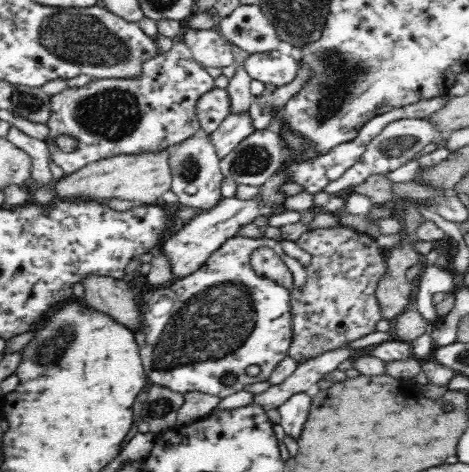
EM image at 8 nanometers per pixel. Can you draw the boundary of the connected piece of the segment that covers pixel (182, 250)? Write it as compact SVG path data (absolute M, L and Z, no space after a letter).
M286 166L279 167L279 171L269 181L259 187L263 197L256 201L239 201L239 199L223 198L215 207L207 211L203 211L201 215L197 215L193 221L189 221L187 225L179 231L176 231L168 239L159 243L158 249L166 257L172 273L173 280L183 279L191 275L195 270L199 269L211 253L217 251L227 240L232 240L236 236L236 231L245 225L251 223L254 217L265 214L271 216L270 210L274 204L284 204L285 198L281 194L277 194L276 187L279 187L284 181L284 173L282 171Z

